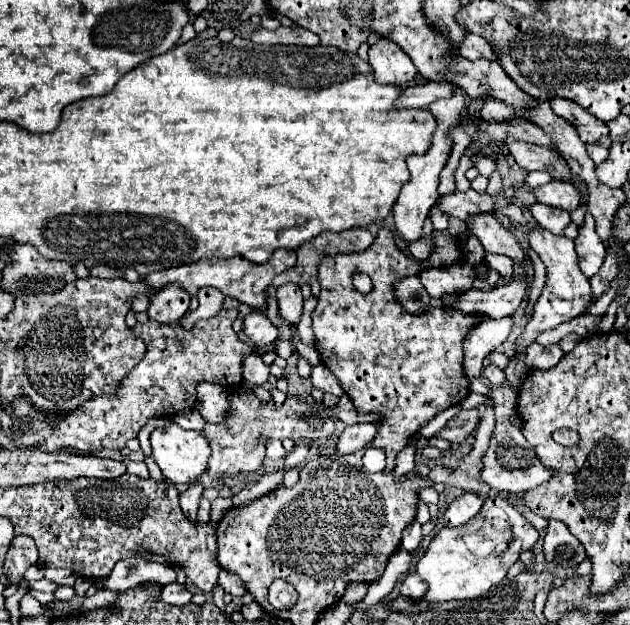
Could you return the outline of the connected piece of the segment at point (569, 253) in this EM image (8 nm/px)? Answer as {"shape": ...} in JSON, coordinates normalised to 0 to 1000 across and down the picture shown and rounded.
{"shape":[[[846,368],[840,374],[840,390],[856,406],[856,413],[862,416],[862,422],[868,429],[868,451],[849,486],[846,512],[833,522],[833,531],[821,541],[821,550],[827,554],[827,560],[833,560],[849,544],[849,538],[859,534],[862,528],[875,528],[875,525],[925,502],[925,496],[938,483],[938,454],[935,454],[935,445],[919,432],[910,384],[903,384],[897,378],[881,378],[868,368]]]}

